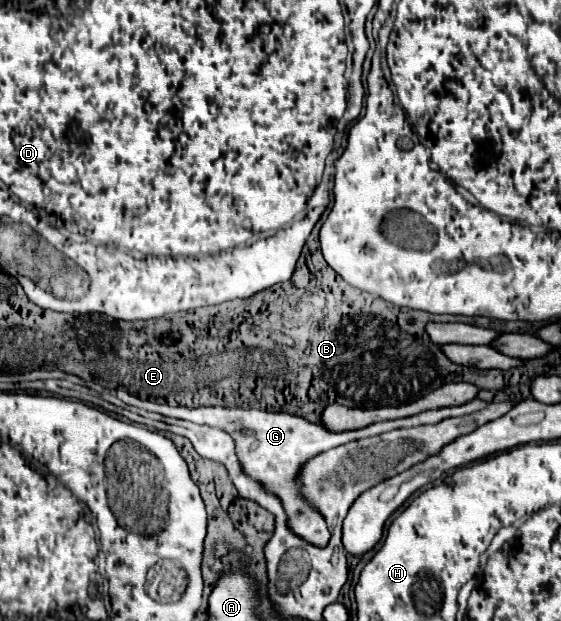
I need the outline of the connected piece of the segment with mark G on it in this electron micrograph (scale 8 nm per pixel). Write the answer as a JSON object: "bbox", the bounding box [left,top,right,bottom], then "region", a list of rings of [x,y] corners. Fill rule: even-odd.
{"bbox":[140,400,486,548],"region":[[[472,400],[470,404],[462,404],[462,406],[452,406],[452,408],[432,408],[432,410],[424,410],[416,416],[408,416],[408,418],[398,418],[398,420],[388,420],[388,422],[378,422],[378,424],[370,424],[366,428],[358,428],[358,430],[346,430],[346,432],[328,432],[324,430],[322,424],[312,424],[300,416],[292,416],[286,412],[266,412],[266,410],[256,410],[256,408],[220,408],[220,406],[210,406],[210,408],[170,408],[170,406],[160,406],[160,404],[150,404],[150,402],[140,402],[140,408],[146,408],[150,412],[158,412],[162,416],[172,416],[172,418],[182,418],[182,420],[190,420],[196,424],[208,424],[208,426],[218,426],[224,432],[228,432],[234,438],[236,444],[236,456],[240,460],[240,466],[244,468],[244,474],[252,480],[256,480],[268,494],[274,494],[280,498],[280,502],[284,504],[284,512],[288,518],[288,528],[292,528],[292,532],[296,532],[296,536],[302,536],[302,540],[308,540],[310,544],[316,544],[318,548],[324,548],[330,540],[330,530],[324,524],[324,518],[310,508],[304,500],[300,500],[300,496],[296,494],[296,474],[300,470],[300,466],[304,462],[308,462],[312,456],[352,442],[352,440],[360,440],[366,436],[378,436],[382,432],[390,432],[394,428],[408,428],[408,426],[420,426],[420,424],[436,424],[444,418],[452,418],[452,416],[464,416],[464,414],[472,414],[476,410],[482,410],[486,406],[486,402],[482,400]]]}

